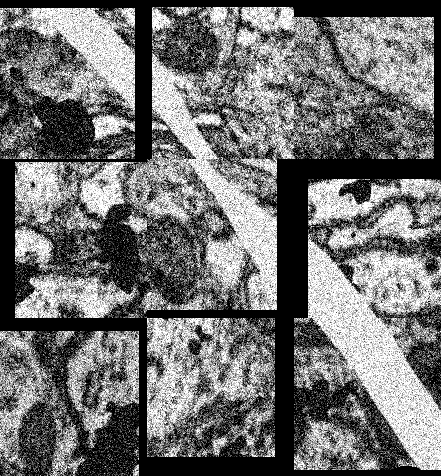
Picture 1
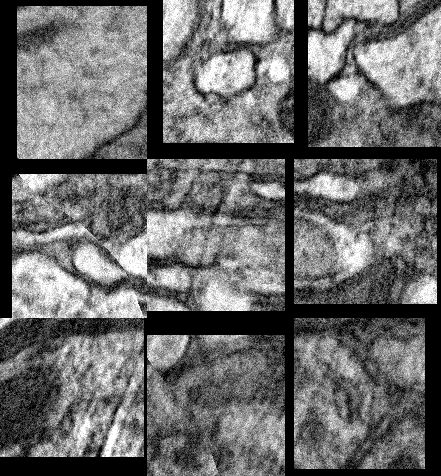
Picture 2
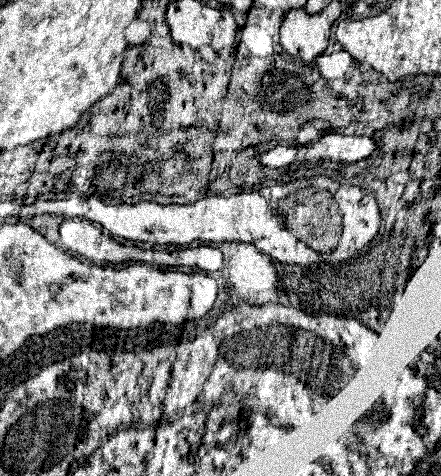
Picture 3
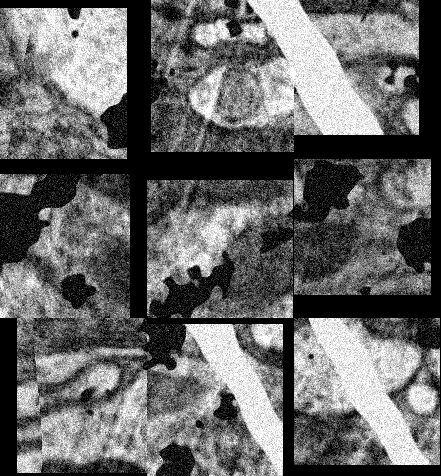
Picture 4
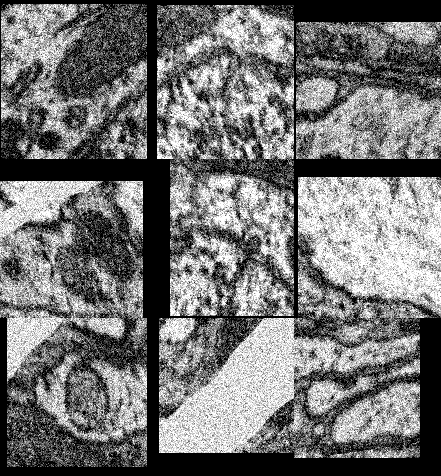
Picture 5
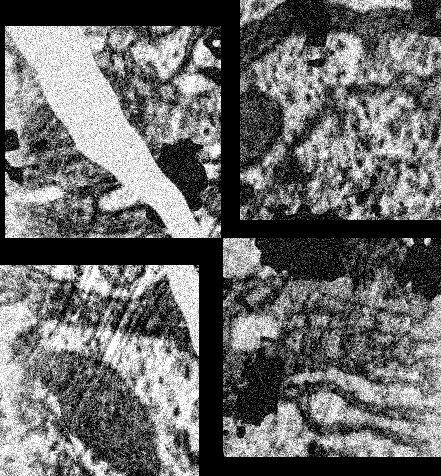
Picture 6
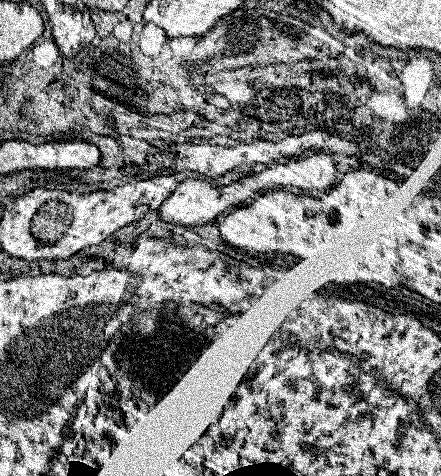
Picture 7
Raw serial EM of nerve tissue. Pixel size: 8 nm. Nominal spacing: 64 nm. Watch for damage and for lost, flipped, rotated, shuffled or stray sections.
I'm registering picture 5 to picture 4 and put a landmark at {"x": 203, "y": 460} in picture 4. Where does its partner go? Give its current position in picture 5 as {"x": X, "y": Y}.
{"x": 244, "y": 104}

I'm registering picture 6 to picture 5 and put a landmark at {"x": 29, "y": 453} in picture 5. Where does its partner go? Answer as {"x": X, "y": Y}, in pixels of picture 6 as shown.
{"x": 171, "y": 318}

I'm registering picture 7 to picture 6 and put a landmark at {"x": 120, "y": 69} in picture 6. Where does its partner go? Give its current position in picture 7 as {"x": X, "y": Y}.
{"x": 103, "y": 51}

